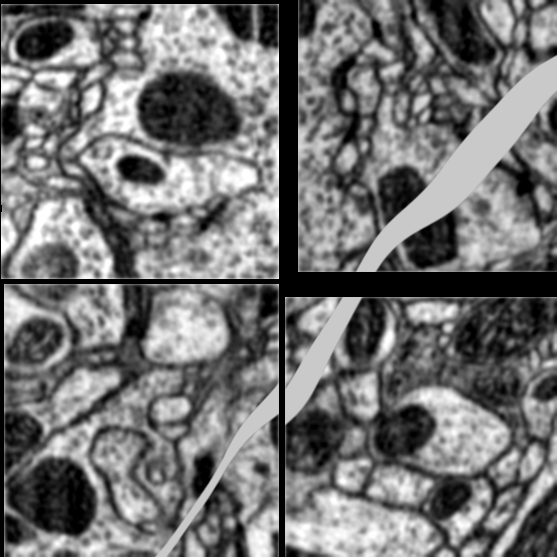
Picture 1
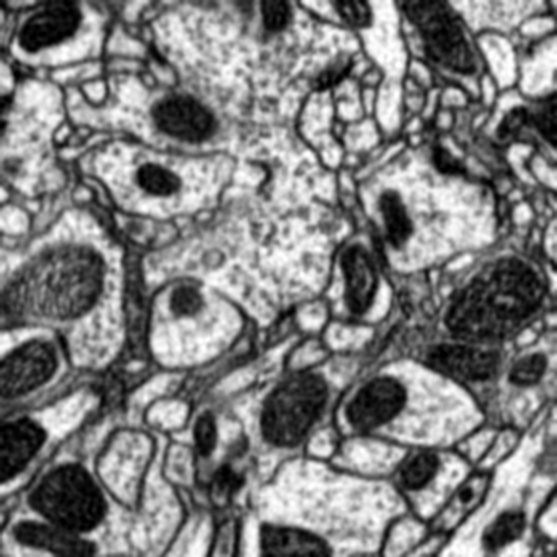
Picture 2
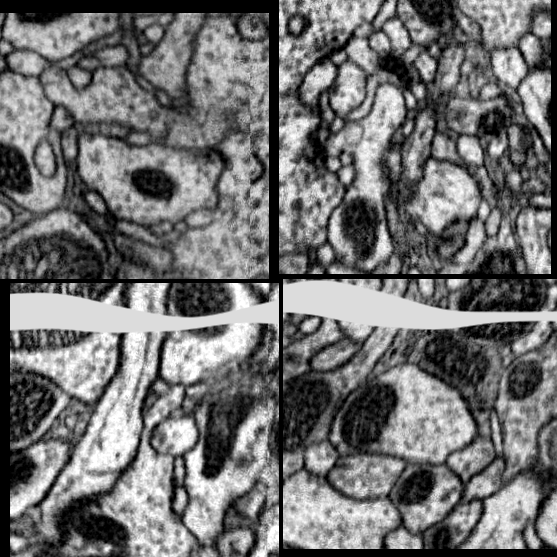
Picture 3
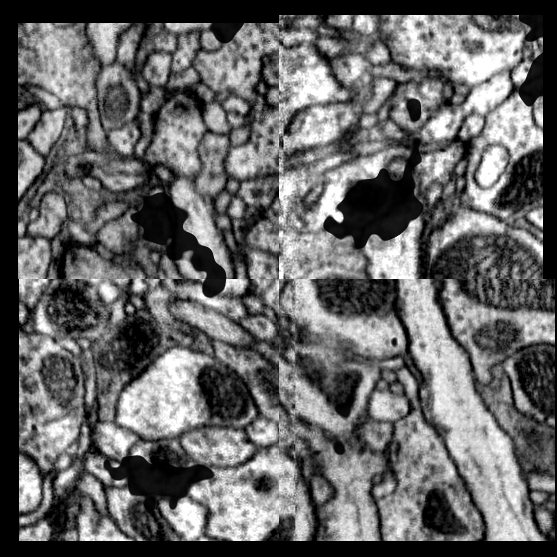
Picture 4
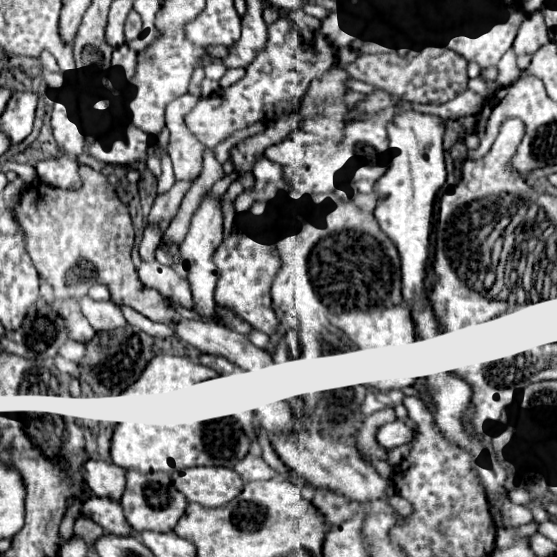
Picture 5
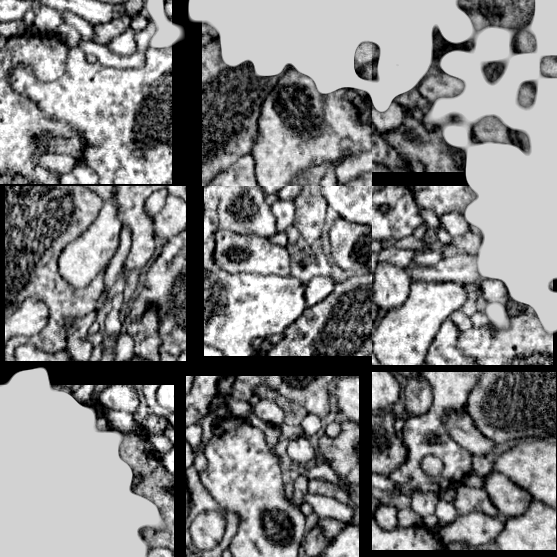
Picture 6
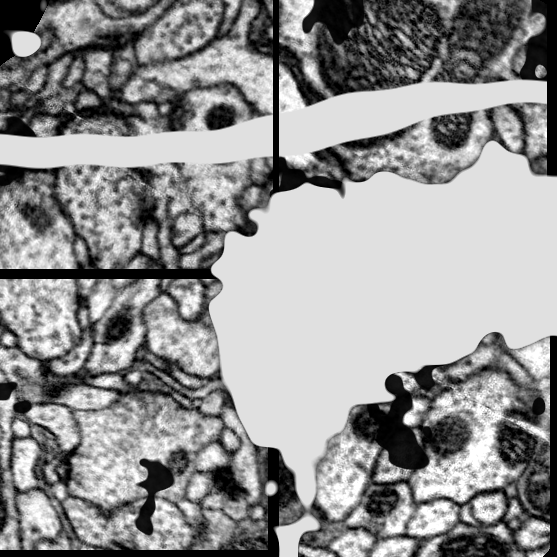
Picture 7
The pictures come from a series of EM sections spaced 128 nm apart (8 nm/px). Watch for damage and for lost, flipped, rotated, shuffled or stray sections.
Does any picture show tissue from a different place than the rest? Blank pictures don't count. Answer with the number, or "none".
6

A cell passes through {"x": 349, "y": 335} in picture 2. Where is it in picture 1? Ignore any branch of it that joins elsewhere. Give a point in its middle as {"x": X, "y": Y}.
{"x": 360, "y": 394}

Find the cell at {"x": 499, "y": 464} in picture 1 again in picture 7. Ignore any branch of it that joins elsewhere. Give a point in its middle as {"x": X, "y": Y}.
{"x": 353, "y": 545}

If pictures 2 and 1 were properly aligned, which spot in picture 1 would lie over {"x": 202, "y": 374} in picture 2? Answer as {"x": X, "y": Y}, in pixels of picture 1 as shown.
{"x": 201, "y": 375}

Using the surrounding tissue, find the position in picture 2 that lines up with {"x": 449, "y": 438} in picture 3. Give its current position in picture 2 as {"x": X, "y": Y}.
{"x": 446, "y": 430}

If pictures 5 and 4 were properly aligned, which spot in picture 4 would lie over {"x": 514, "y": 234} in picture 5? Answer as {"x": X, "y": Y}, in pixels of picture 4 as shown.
{"x": 501, "y": 268}

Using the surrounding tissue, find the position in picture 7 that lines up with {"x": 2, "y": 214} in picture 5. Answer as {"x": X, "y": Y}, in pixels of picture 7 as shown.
{"x": 88, "y": 496}

